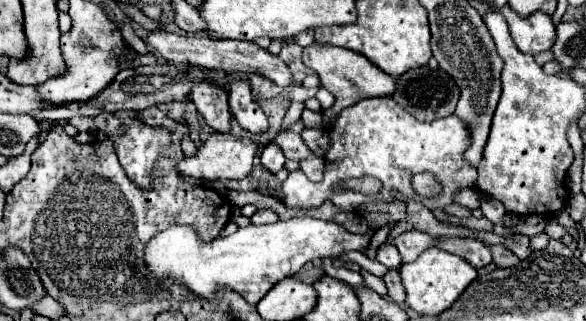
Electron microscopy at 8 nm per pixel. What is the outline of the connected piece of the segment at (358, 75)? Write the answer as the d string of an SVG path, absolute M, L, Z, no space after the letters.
M314 43L304 49L302 57L304 57L304 63L320 75L322 87L336 97L336 103L322 113L324 125L332 123L332 119L336 119L336 115L352 103L358 103L370 97L392 97L392 93L396 91L396 81L390 75L384 75L384 71L380 71L376 65L368 63L368 59L364 59L362 55L356 55L354 51L344 51L340 47L318 47L318 43Z

